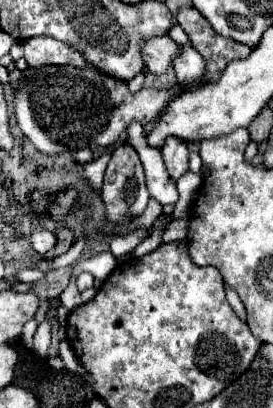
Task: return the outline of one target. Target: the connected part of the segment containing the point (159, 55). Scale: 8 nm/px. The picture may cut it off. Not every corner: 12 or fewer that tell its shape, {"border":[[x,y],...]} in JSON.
{"border":[[169,36],[149,38],[141,46],[153,74],[167,72],[181,46]]}

